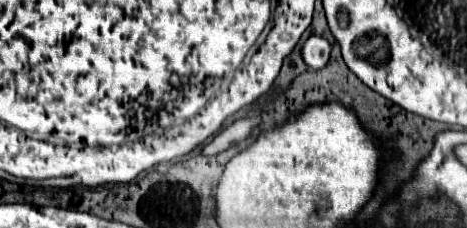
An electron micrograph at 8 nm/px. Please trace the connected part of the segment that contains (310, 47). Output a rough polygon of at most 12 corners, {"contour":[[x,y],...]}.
{"contour":[[311,35],[301,57],[311,69],[329,61],[331,45],[325,37]]}

